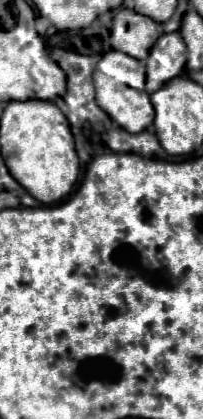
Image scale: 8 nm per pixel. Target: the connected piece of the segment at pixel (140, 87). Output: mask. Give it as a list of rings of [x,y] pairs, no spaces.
[[[107,52],[93,72],[93,82],[97,90],[97,104],[123,128],[131,132],[145,130],[153,124],[153,106],[150,95],[145,91],[145,64],[123,52]]]

